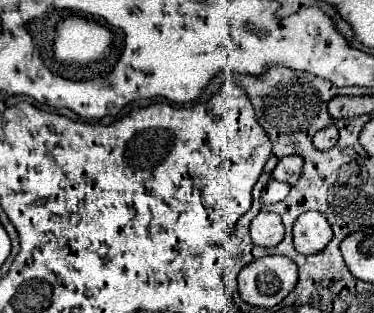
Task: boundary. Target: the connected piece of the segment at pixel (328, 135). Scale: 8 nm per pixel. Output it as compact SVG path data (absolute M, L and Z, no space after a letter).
M326 126L326 128L322 128L322 130L318 130L316 134L314 134L314 146L318 148L318 150L328 150L328 148L332 148L334 144L338 142L338 130L336 130L336 126Z

